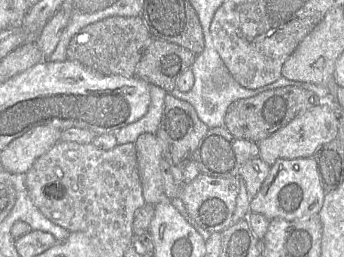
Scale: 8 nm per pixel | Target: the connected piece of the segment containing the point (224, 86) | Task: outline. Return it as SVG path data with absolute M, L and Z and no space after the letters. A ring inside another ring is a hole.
M212 51L212 55L206 61L203 61L203 63L199 66L199 70L192 72L194 74L193 87L187 92L181 92L177 88L174 88L170 94L190 103L194 107L199 119L206 124L208 128L224 126L224 118L227 109L234 101L249 98L263 91L281 86L296 86L302 88L299 81L289 80L283 76L275 82L257 89L245 88L236 82L236 80L232 77L220 55L216 51Z

